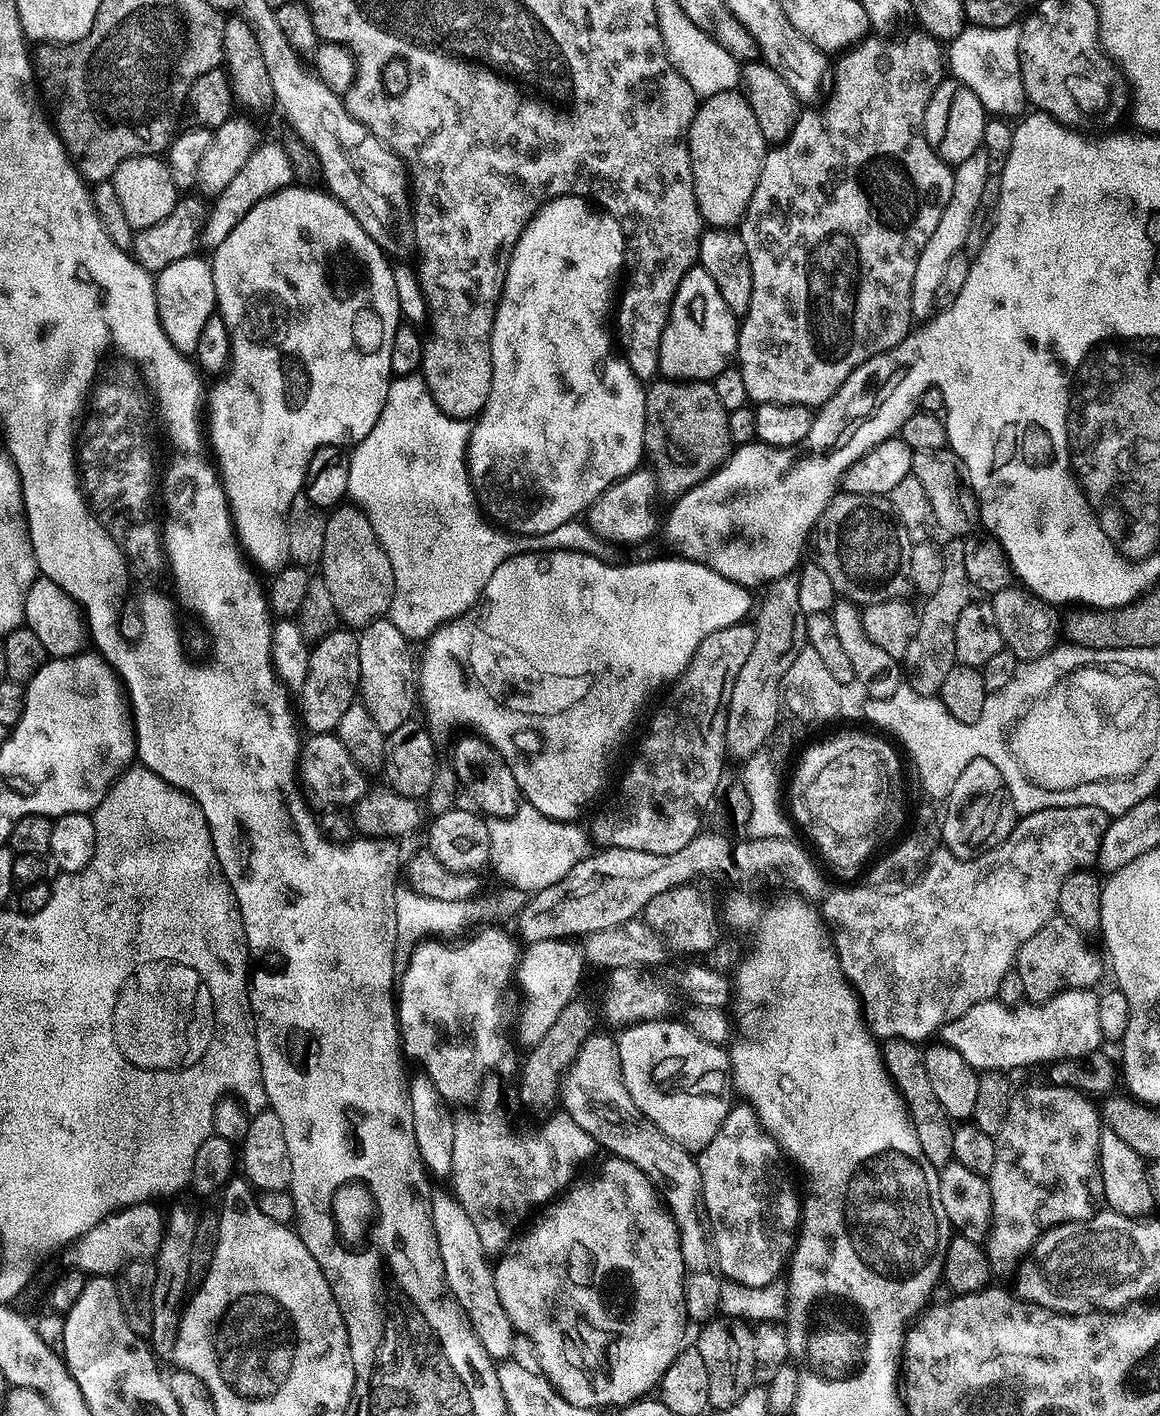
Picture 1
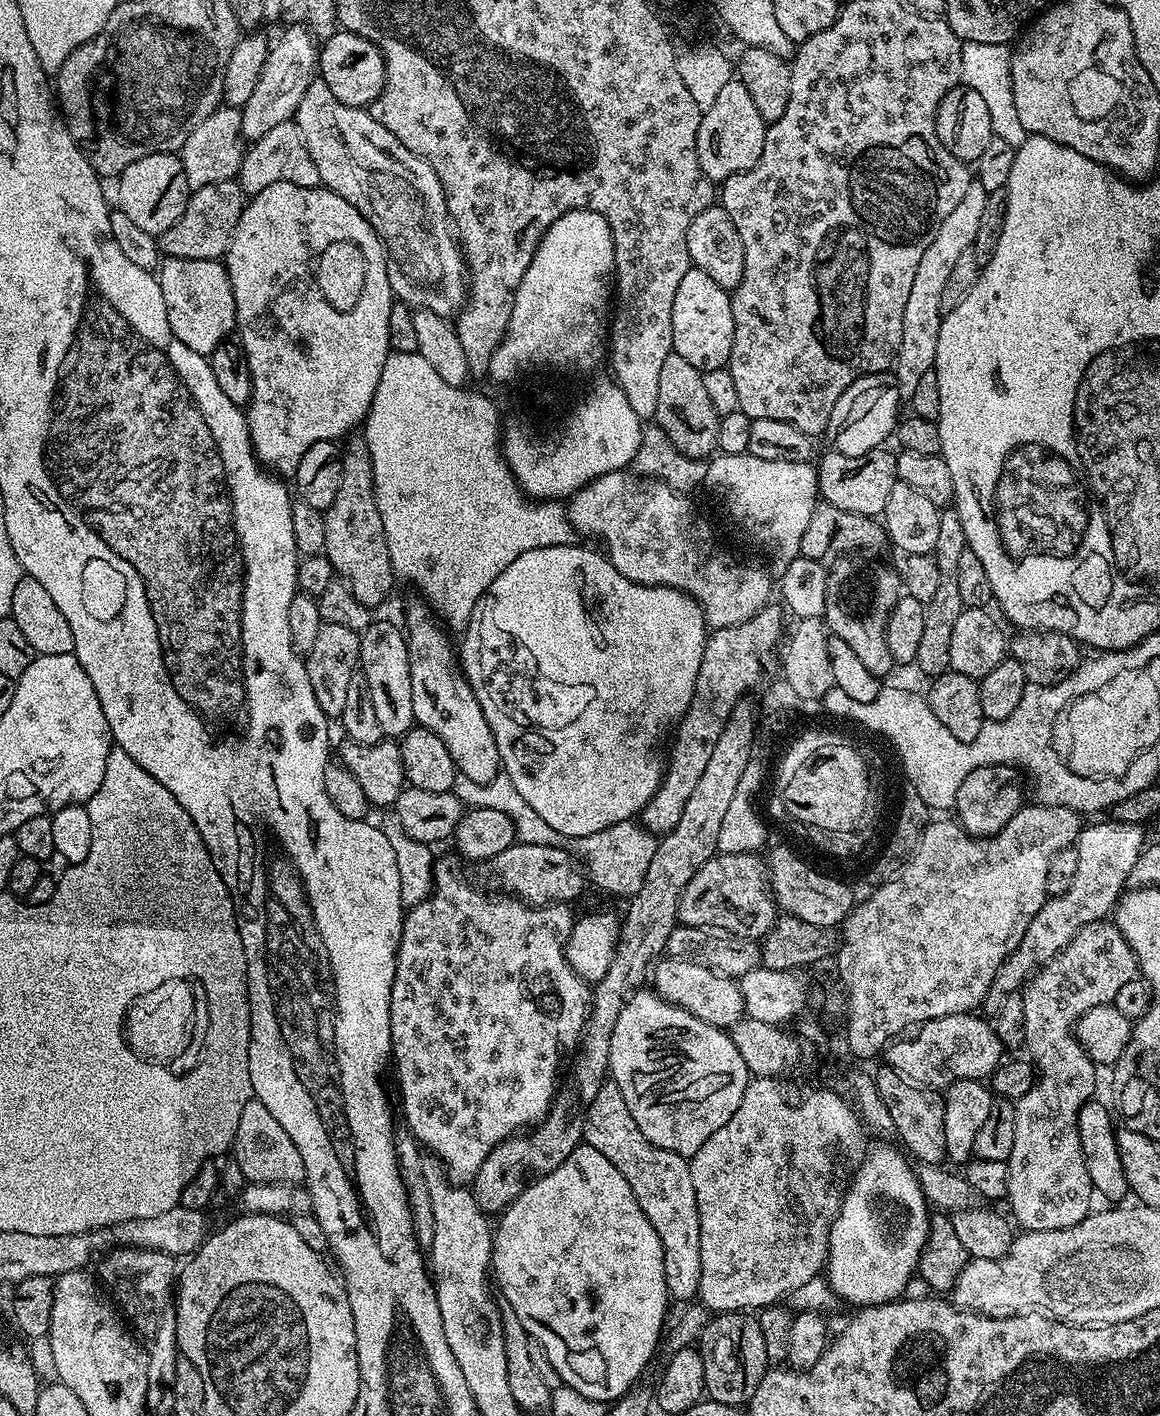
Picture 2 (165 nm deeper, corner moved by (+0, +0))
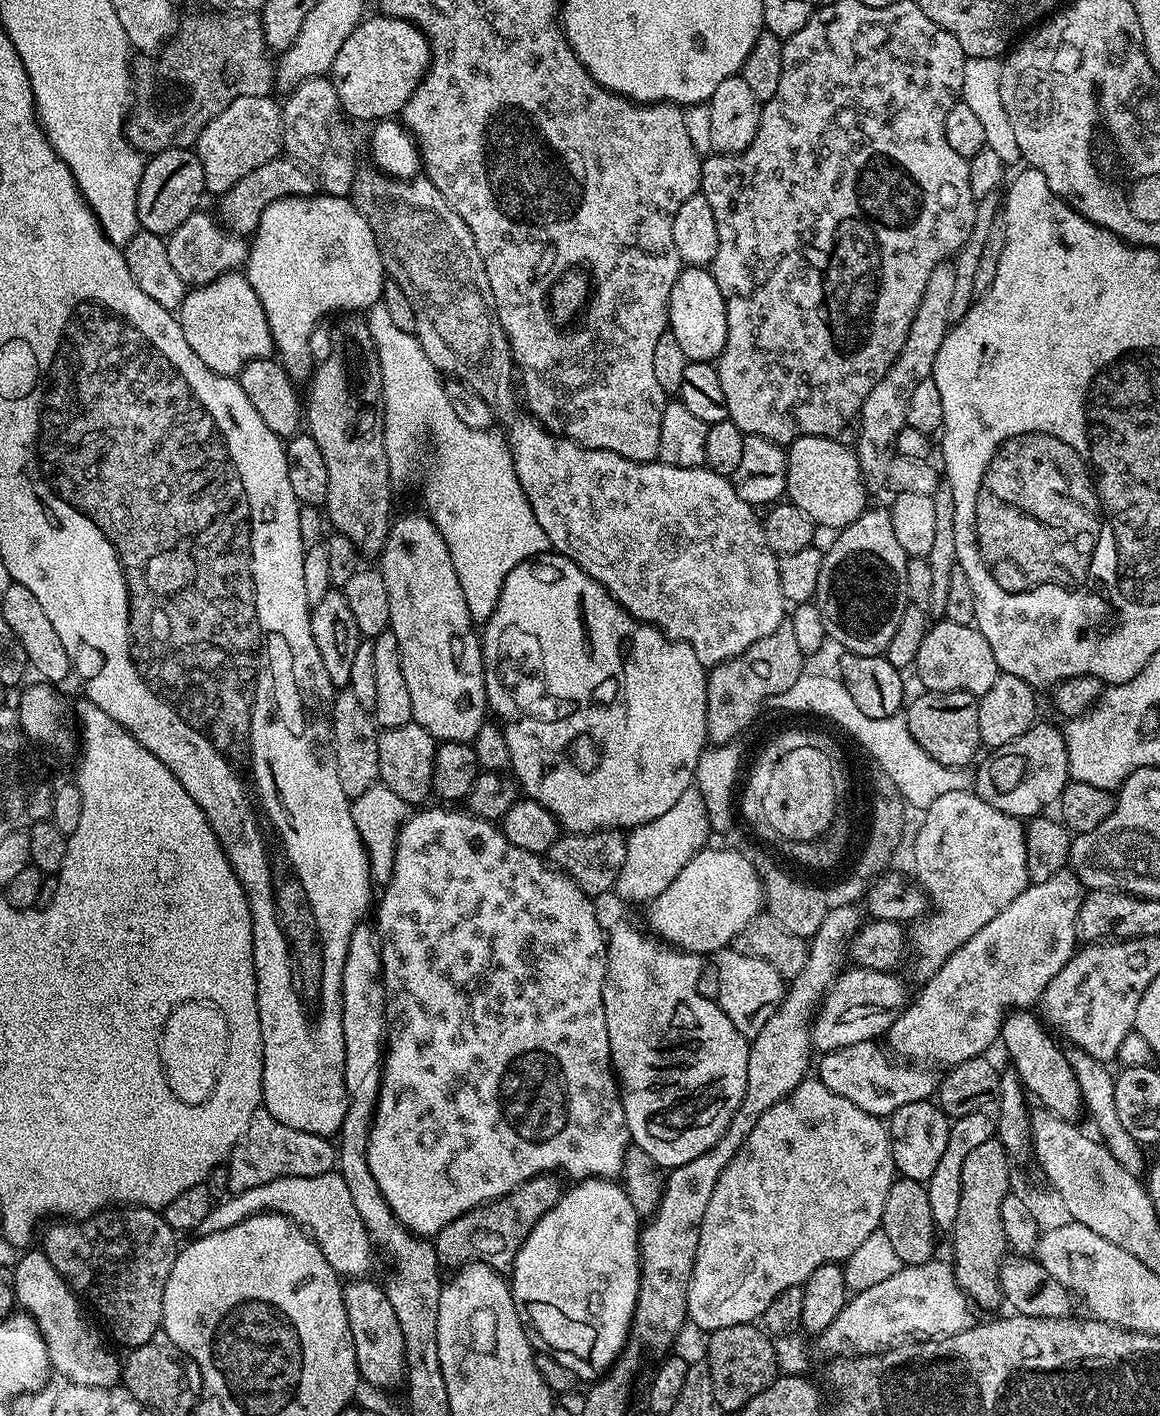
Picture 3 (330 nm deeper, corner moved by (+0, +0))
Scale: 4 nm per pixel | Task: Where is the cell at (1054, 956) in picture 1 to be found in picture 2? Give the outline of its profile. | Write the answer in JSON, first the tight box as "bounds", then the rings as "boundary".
{"bounds":[1006,919,1137,1232],"boundary":[[[1103,919],[1082,926],[1082,930],[1078,930],[1078,934],[1070,938],[1067,946],[1043,965],[1023,989],[1024,1048],[1029,1052],[1027,1055],[1039,1079],[1033,1083],[1030,1090],[1026,1090],[1026,1094],[1022,1094],[1020,1100],[1015,1101],[1014,1150],[1010,1150],[1010,1158],[1006,1162],[1008,1165],[1006,1204],[1012,1207],[1011,1219],[1016,1224],[1020,1223],[1019,1227],[1023,1231],[1041,1232],[1078,1226],[1078,1222],[1082,1222],[1093,1211],[1094,1189],[1082,1154],[1082,1142],[1078,1134],[1078,1114],[1084,1103],[1097,1095],[1098,1068],[1077,1040],[1074,1029],[1082,1014],[1094,1010],[1094,1006],[1113,1003],[1122,986],[1137,979],[1137,976],[1136,953],[1132,951],[1123,934],[1117,930],[1115,923]]]}

